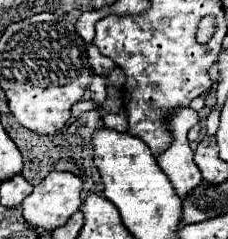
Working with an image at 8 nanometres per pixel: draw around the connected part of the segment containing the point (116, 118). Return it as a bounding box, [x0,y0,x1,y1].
[103,111,127,131]

